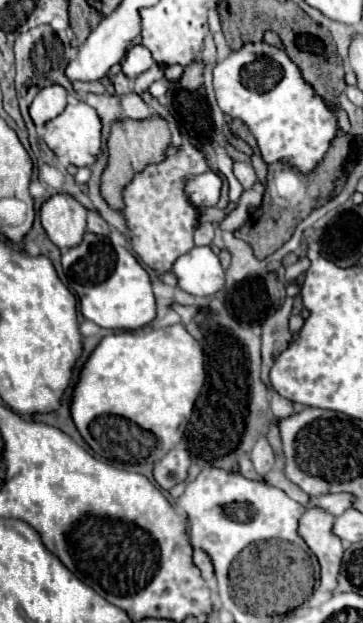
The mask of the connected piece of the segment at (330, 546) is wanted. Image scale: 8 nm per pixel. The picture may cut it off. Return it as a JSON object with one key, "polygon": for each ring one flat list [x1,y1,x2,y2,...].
{"polygon":[[309,508,299,520,299,534,321,564,321,586,327,592,333,592,337,586,343,556,341,540,337,540,337,536,331,532,333,520,335,516,323,508]]}

